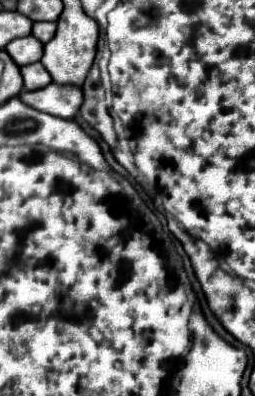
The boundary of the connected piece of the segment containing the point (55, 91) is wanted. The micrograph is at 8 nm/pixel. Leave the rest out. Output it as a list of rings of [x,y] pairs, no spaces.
[[[51,82],[45,88],[27,92],[23,90],[21,100],[39,110],[39,112],[47,112],[51,116],[61,116],[61,118],[75,118],[75,114],[79,112],[79,106],[83,102],[83,92],[77,86],[57,86],[55,82]]]

